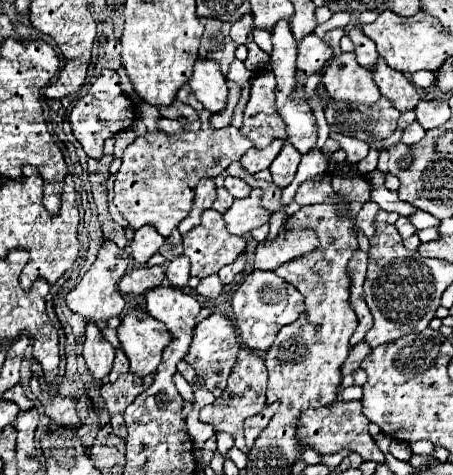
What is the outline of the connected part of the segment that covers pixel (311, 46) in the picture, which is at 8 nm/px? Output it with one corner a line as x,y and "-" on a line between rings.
309,34
299,42
299,58
297,58
299,88
295,98
305,98
305,92
303,92
305,78
313,72
319,72
331,56
333,56
333,50
317,34

